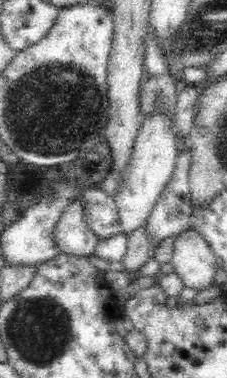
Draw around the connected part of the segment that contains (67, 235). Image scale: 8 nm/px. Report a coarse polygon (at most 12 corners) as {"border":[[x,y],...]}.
{"border":[[79,200],[53,228],[61,253],[87,258],[99,239],[85,225]]}

